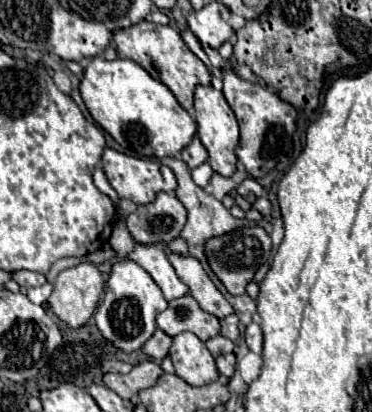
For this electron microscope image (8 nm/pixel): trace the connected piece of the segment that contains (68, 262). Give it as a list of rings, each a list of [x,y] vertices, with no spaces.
[[[66,257],[57,260],[51,267],[50,271],[46,275],[46,279],[48,282],[52,283],[53,279],[56,279],[58,273],[61,271],[78,265],[81,262],[79,257]]]

